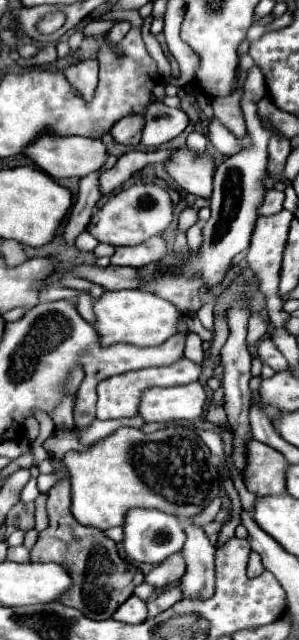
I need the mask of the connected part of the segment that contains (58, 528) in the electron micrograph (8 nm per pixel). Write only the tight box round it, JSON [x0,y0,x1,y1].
[31,464,145,618]

